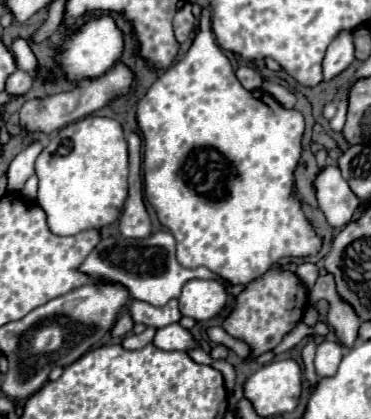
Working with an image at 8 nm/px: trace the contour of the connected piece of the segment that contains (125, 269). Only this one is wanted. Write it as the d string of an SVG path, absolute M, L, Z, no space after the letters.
M157 231L147 239L125 239L125 237L103 237L99 247L91 251L91 255L79 267L83 273L91 275L91 279L115 279L115 283L123 283L133 299L147 301L155 307L165 305L167 301L181 295L181 289L191 279L219 279L207 267L185 269L179 265L175 255L175 237L169 231Z

